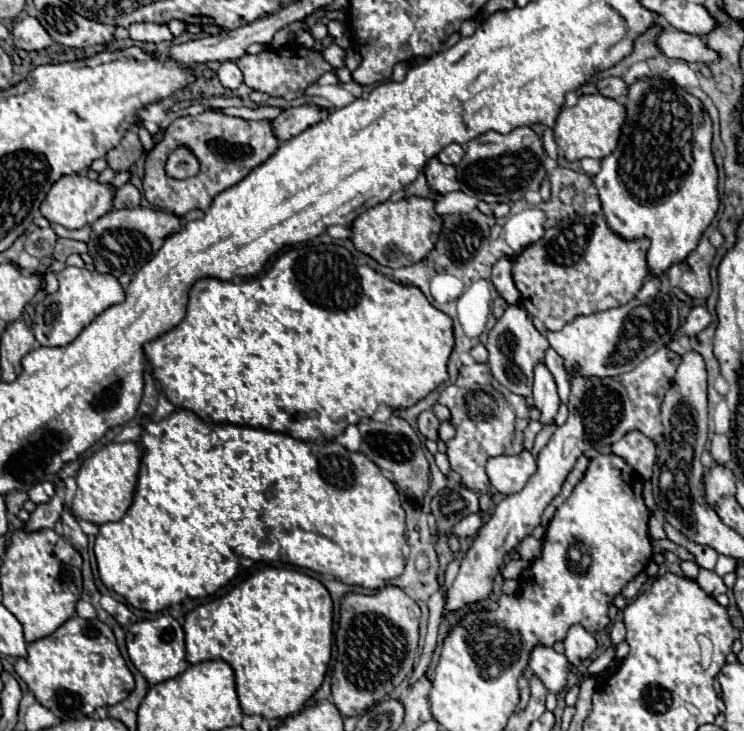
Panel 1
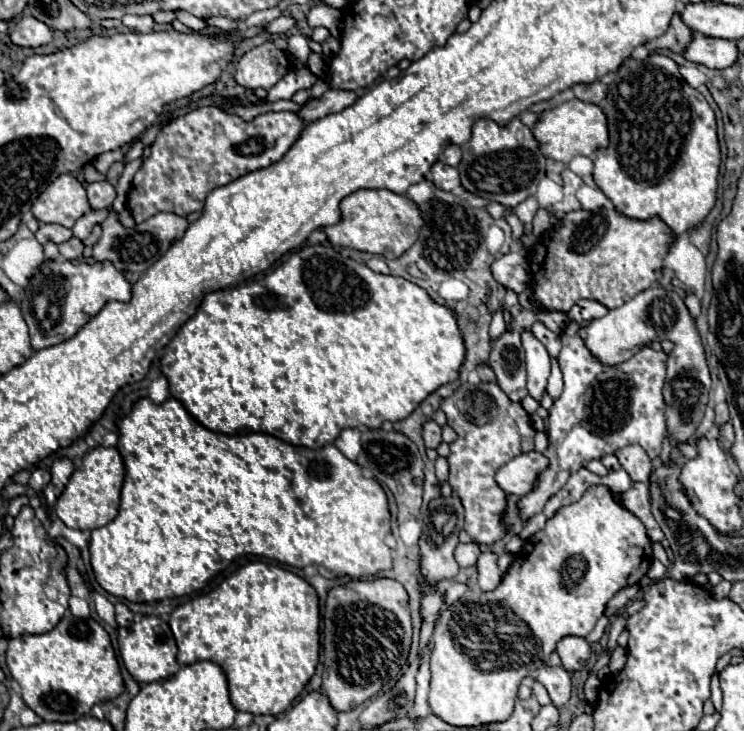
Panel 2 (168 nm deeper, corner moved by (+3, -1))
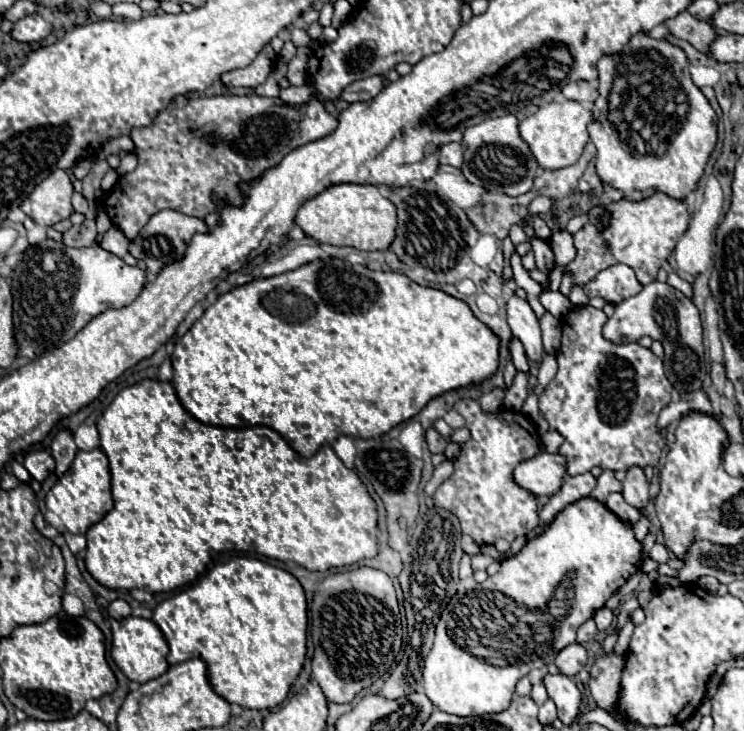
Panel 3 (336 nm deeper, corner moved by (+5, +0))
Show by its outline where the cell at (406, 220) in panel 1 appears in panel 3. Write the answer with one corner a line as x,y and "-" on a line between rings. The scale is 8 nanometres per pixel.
337,183
329,185
325,191
305,201
295,215
295,225
299,225
305,235
327,245
349,245
359,251
385,251
395,239
395,205
385,199
375,185
357,183

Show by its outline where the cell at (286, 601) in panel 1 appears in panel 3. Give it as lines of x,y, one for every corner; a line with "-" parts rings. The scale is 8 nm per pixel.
237,557
229,563
219,563
219,565
213,565
203,577
199,577
191,587
175,593
173,597
161,601
155,609
153,609
153,617
151,621
161,629
167,645
169,645
169,653
167,653
167,661
169,665
177,665
185,659
189,659
191,655
199,657
205,661
207,665
207,679
213,687
213,691
223,697
225,701
229,703
237,703
241,707
247,707
247,709
273,709
277,707
285,697
287,697
287,691
289,687
293,685
293,681
297,679
301,667
303,667
303,661
305,661
305,651
307,651
307,601
305,601
305,593
303,593
303,587
301,583
287,571
279,569
279,567
273,567
269,563
263,563
259,559
251,559
251,557

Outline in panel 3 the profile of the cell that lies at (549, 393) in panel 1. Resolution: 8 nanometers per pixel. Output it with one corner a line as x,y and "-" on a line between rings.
511,295
507,301
507,323
513,331
513,335
525,345
525,353
533,361
541,361
545,351
541,343
541,329
539,319
527,299
521,299
517,295

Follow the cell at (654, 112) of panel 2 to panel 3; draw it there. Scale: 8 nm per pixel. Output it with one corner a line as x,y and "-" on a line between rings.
641,31
621,49
621,53
603,55
597,63
597,69
599,69
599,97
595,99
593,109
591,109
593,121
589,125
589,135
591,135
591,141
597,147
597,173
599,173
599,177
605,183
609,183
611,187
625,191
625,199
631,199
631,201
645,199
645,197
653,195
655,191
663,191
663,193
667,193
669,197
675,197
675,199
687,197
687,193
697,187
697,181
701,179
701,175
705,171
705,163
707,163
711,151
715,149
715,143
717,143
717,115
715,115
713,107
709,105
709,101
705,99
705,95
691,81
689,61
687,61
687,55
683,53
683,49
679,49
677,45
671,45
667,39
653,39
649,33

